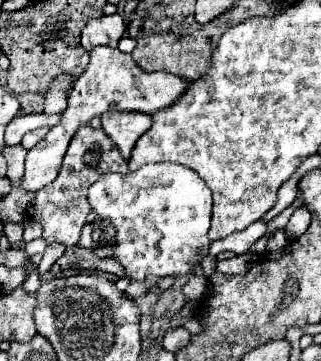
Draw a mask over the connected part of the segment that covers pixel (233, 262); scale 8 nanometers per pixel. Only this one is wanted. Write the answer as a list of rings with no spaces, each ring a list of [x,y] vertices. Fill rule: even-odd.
[[[241,254],[241,256],[235,256],[231,260],[217,260],[215,272],[221,272],[221,274],[243,274],[243,272],[247,272],[249,262],[253,262],[257,258],[259,258],[257,254]]]

